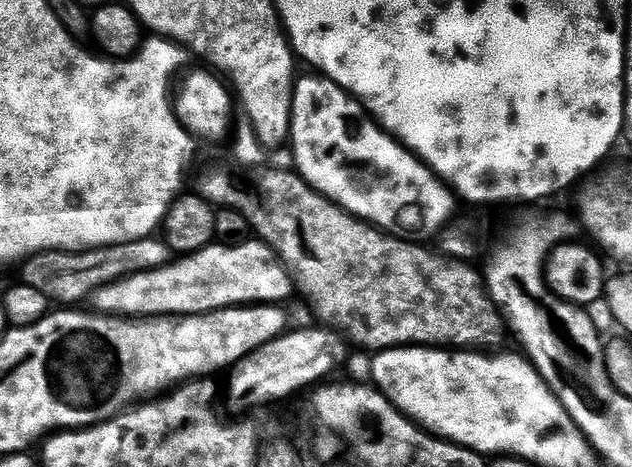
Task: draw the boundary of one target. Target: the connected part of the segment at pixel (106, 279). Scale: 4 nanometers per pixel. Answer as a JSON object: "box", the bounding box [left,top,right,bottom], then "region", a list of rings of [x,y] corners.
{"box":[21,235,172,307],"region":[[[151,235],[123,245],[109,245],[103,249],[86,249],[82,253],[64,253],[47,251],[35,253],[21,262],[21,280],[28,287],[36,287],[51,302],[63,301],[63,306],[70,307],[73,301],[80,301],[92,295],[95,290],[102,289],[123,277],[131,277],[137,273],[146,273],[149,269],[163,269],[171,264],[172,250],[165,240]]]}

